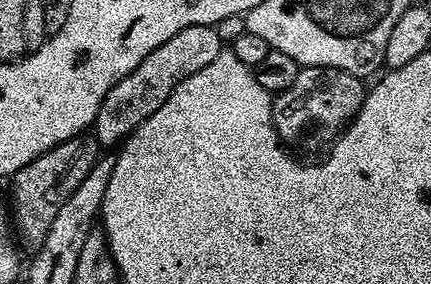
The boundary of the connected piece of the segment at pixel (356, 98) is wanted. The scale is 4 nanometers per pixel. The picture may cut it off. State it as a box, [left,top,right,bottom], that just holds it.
[274,67,363,151]

